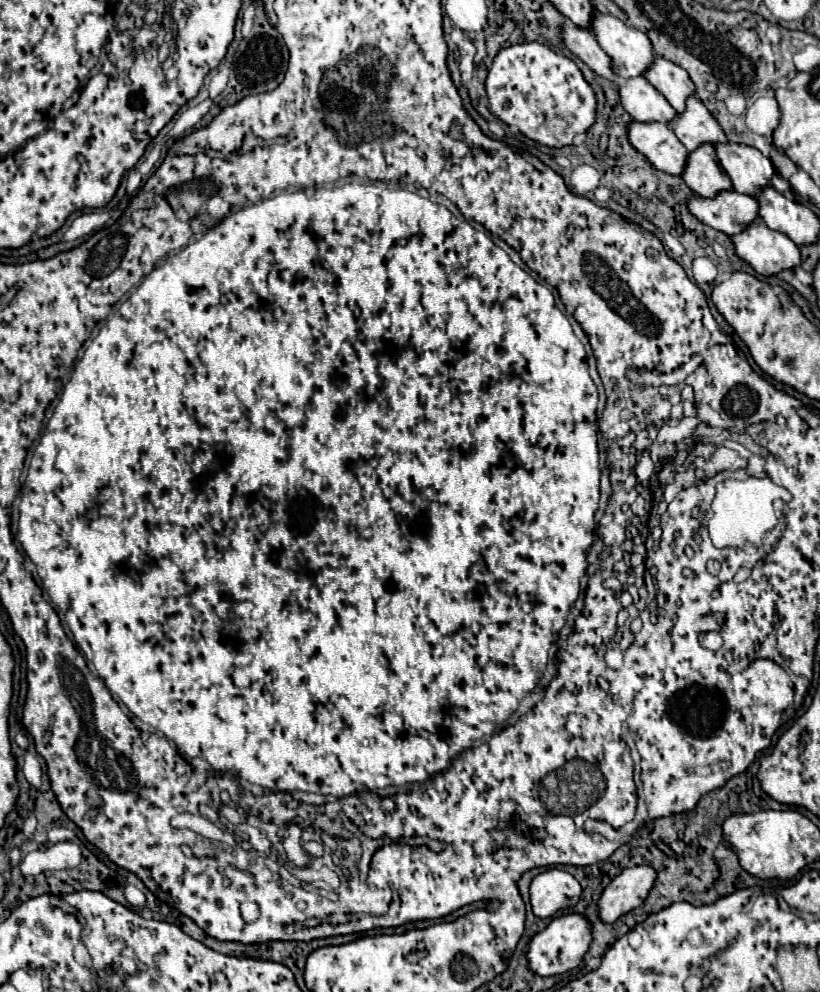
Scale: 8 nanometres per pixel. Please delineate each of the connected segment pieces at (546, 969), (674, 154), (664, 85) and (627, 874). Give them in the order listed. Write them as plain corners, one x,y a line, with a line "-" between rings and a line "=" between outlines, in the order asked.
564,914
554,918
542,932
538,932
530,944
528,944
528,968
538,974
538,976
556,976
556,974
564,974
568,970
574,970
584,954
588,952
588,946
592,942
592,934
590,934
590,924
584,916
580,914
=
632,120
628,124
628,140
660,172
680,176
682,168
686,168
688,150
682,148
668,124
=
654,56
650,68
644,72
644,78
670,102
676,112
684,112
686,98
694,94
694,84
684,68
662,56
=
650,866
626,868
600,894
598,898
600,920
612,924
626,912
642,906
648,892
652,890
654,880
656,880
656,872

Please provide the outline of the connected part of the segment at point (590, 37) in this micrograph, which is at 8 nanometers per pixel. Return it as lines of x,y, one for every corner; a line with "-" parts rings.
564,22
560,36
564,46
584,64
588,64
596,74
608,80
618,80
614,70
610,68
610,58
606,56
606,52
602,52
600,44
594,40
594,34
588,28
578,28
572,22

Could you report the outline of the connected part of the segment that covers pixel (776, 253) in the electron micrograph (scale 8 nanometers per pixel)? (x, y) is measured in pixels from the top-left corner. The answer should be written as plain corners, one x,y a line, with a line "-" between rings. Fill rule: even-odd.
762,222
746,226
742,232
730,236
736,254
746,260
758,274
772,276
780,270
792,270
800,264
798,246
786,240
782,232
766,228

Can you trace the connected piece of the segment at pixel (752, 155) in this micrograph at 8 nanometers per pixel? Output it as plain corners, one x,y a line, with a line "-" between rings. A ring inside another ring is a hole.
718,142
714,148
718,162
730,176
736,192
756,196
758,188
770,186
770,176
774,176
776,170
760,150
734,142

